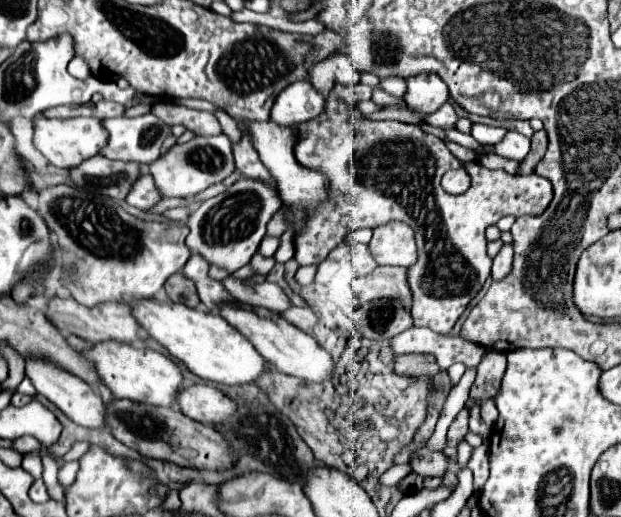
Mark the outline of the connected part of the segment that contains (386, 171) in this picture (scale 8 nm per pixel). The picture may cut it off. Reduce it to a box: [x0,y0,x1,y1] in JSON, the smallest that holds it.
[290,90,554,334]

